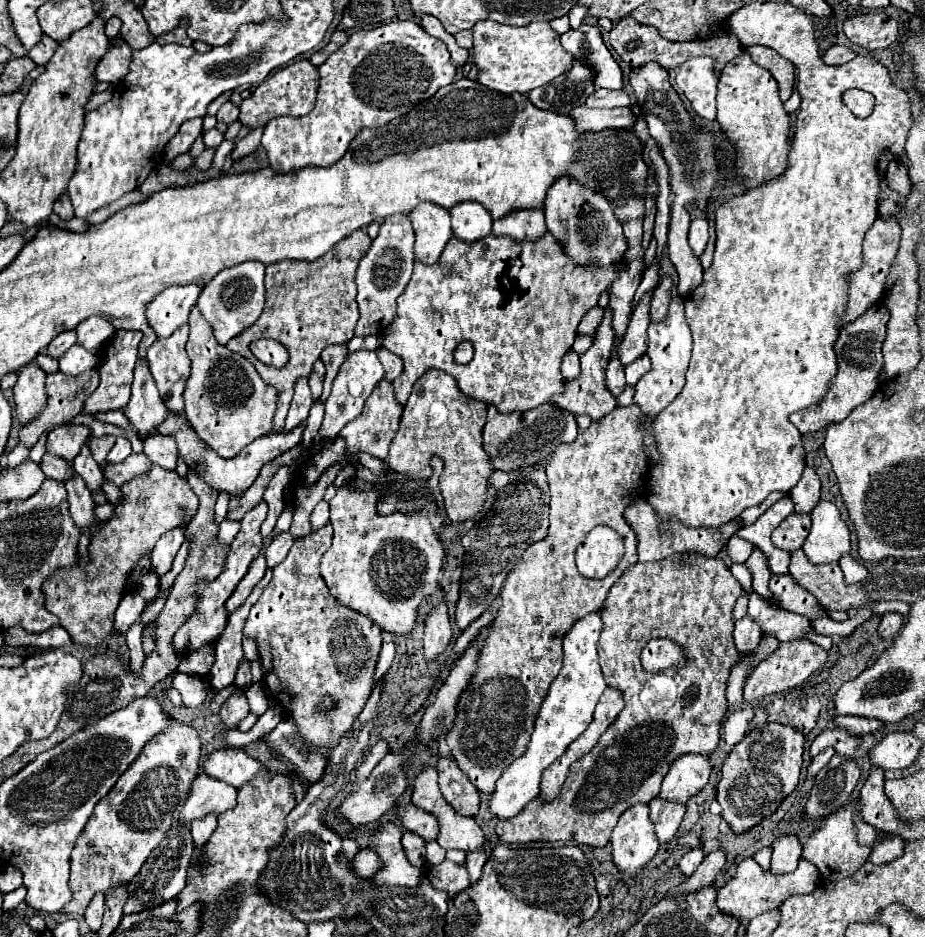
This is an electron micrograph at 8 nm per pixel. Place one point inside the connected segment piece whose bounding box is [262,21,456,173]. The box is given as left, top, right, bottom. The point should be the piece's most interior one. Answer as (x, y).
(376, 76)

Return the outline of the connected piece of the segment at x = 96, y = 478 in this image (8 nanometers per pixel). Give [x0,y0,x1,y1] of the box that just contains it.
[72,445,104,493]

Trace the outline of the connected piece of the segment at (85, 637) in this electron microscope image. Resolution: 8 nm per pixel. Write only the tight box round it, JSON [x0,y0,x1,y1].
[44,465,198,647]

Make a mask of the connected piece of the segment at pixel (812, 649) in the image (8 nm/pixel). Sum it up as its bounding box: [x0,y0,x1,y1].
[744,639,828,701]

